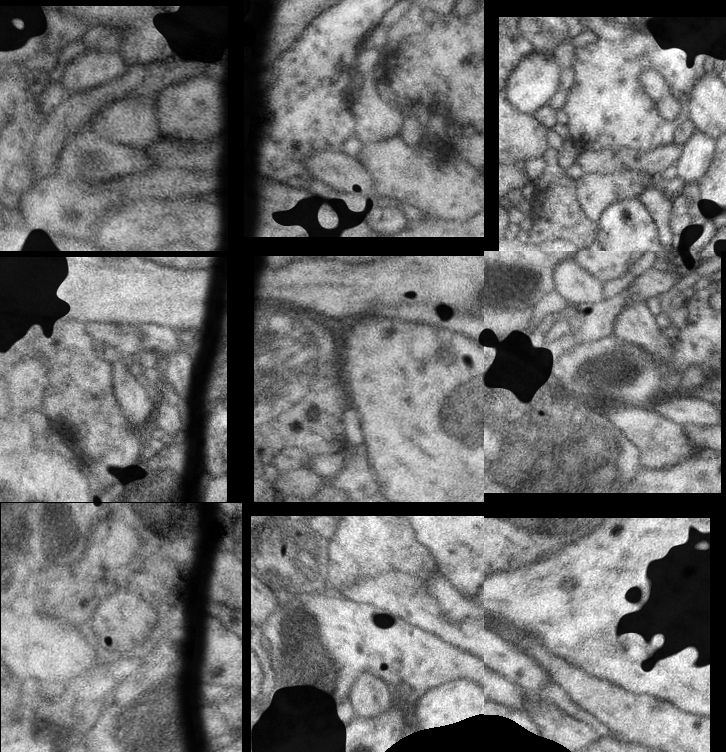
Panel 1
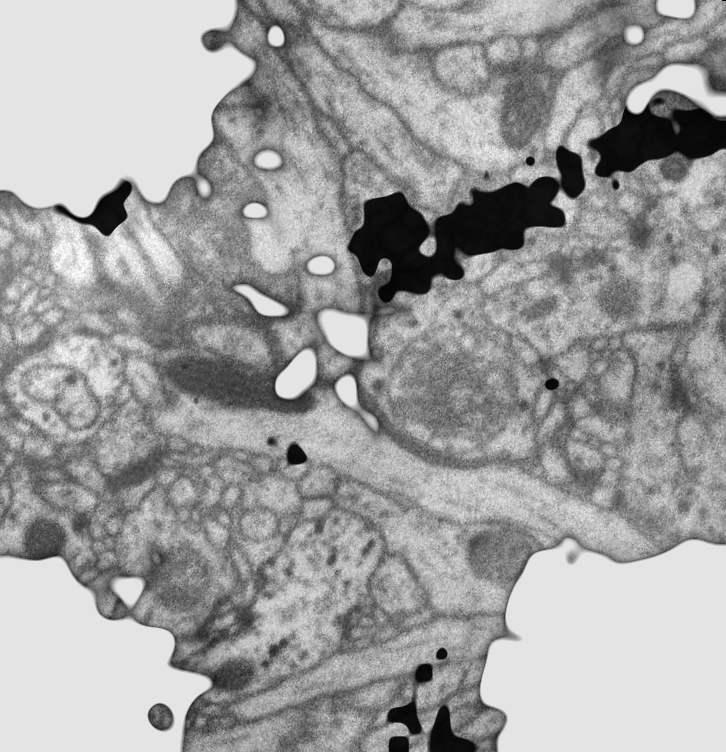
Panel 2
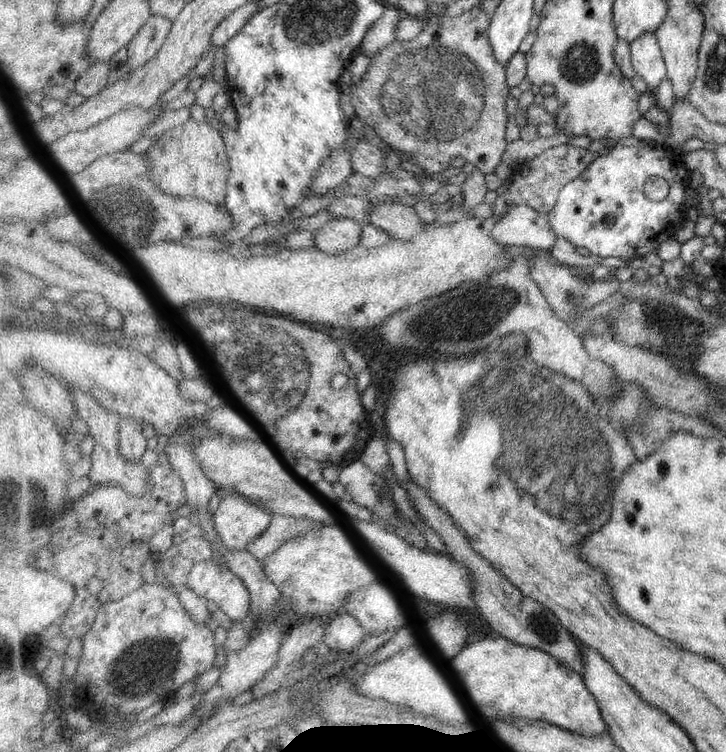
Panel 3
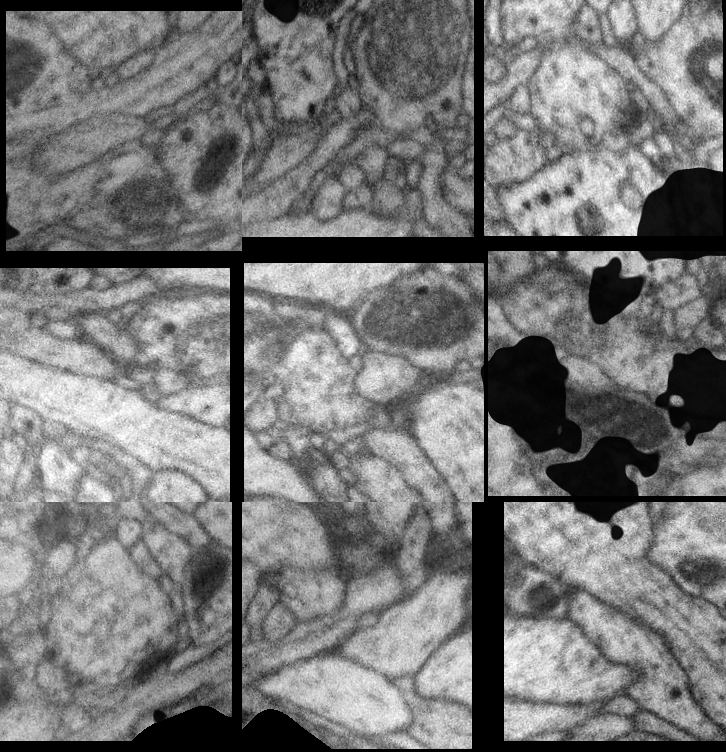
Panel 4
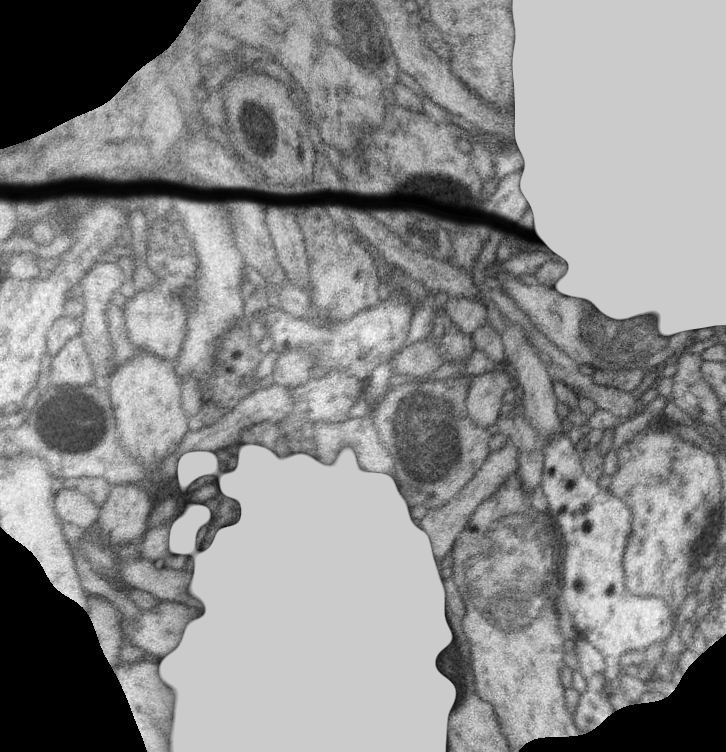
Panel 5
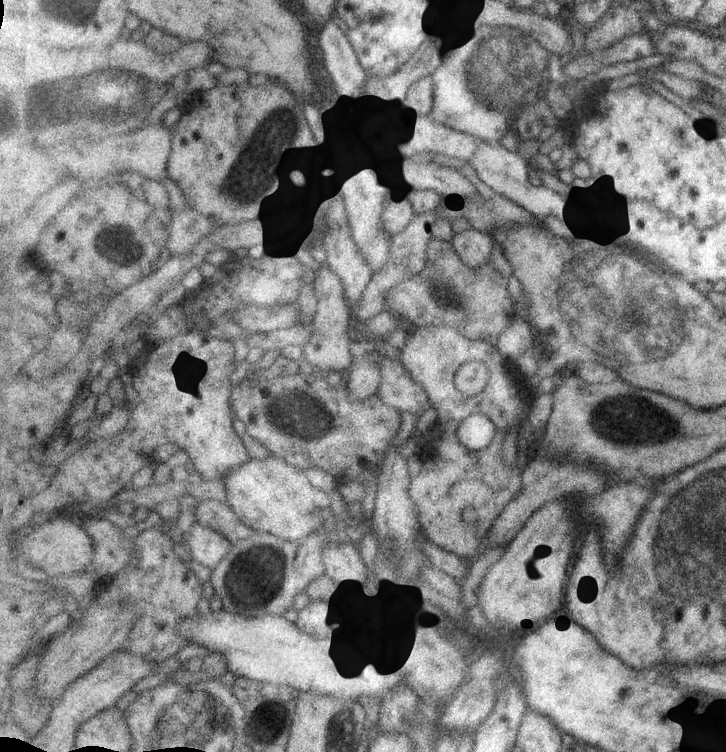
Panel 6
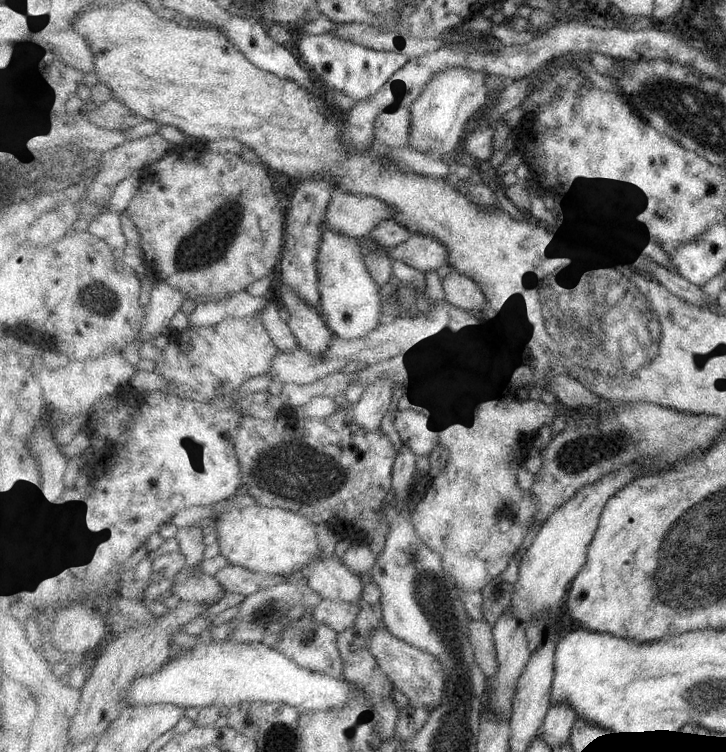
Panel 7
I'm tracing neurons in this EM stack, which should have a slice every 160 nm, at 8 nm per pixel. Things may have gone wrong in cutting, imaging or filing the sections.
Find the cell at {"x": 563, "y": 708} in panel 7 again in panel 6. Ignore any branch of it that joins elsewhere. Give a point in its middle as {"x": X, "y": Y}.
{"x": 540, "y": 738}

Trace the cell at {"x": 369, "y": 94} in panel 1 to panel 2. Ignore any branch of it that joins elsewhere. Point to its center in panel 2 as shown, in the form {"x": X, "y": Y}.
{"x": 256, "y": 552}

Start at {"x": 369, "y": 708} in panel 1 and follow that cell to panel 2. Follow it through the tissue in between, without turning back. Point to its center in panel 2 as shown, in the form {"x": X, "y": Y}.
{"x": 461, "y": 67}

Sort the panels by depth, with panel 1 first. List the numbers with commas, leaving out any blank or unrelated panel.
1, 2, 3, 4, 5, 6, 7

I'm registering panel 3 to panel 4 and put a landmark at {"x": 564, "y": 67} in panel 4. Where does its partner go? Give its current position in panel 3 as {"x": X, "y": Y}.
{"x": 587, "y": 93}

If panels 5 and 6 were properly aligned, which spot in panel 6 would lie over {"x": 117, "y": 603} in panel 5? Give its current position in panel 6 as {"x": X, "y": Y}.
{"x": 426, "y": 641}

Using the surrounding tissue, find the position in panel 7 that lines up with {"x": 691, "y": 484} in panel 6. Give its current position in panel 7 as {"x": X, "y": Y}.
{"x": 694, "y": 495}

